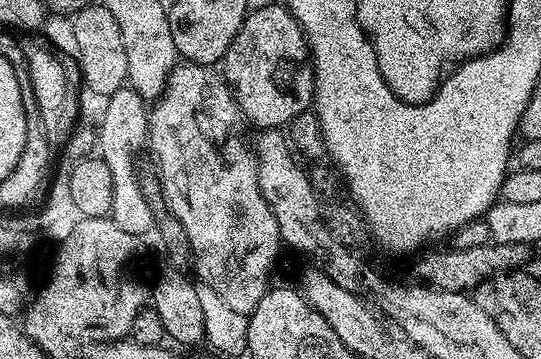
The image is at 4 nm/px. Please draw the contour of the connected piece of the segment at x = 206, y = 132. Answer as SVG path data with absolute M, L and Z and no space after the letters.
M181 62L170 72L165 91L156 99L152 107L148 109L147 152L153 155L153 160L157 163L158 170L161 171L159 183L167 211L171 213L176 220L183 222L183 230L187 230L187 238L191 242L191 250L193 251L195 272L197 268L198 277L196 276L196 279L200 281L200 283L209 286L211 290L215 290L223 302L225 302L227 306L231 306L232 310L235 310L236 313L249 317L259 304L259 300L263 298L265 292L271 287L269 275L273 272L273 263L276 262L277 255L283 251L283 245L281 242L281 231L275 222L275 214L271 210L267 198L263 198L263 194L259 190L257 164L251 155L250 149L248 152L248 150L241 145L241 124L243 125L241 110L237 106L237 101L233 99L233 93L230 92L224 75L222 75L220 71L203 64Z

